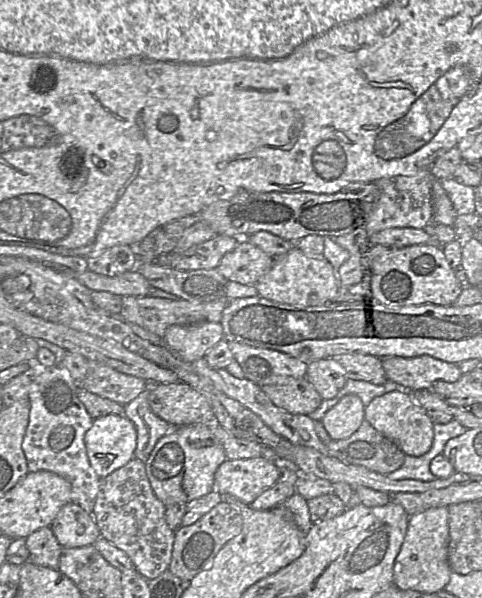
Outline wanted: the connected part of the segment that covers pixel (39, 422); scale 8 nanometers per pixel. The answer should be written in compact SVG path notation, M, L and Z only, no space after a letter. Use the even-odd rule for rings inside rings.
M61 364L39 368L33 377L28 400L30 403L29 423L22 442L29 472L49 471L67 479L71 484L71 501L78 504L92 516L99 490L100 477L90 465L84 437L93 424L93 418L78 399L77 391L81 385ZM60 426L72 426L75 438L66 449L55 452L49 446L51 433Z

